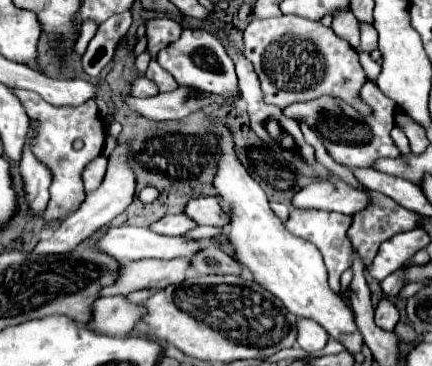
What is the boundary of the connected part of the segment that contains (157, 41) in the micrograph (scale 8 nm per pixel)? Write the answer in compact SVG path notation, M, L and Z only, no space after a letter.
M154 18L148 22L146 34L148 34L148 50L150 54L156 54L158 50L166 48L170 42L174 42L182 32L182 24L172 18Z

